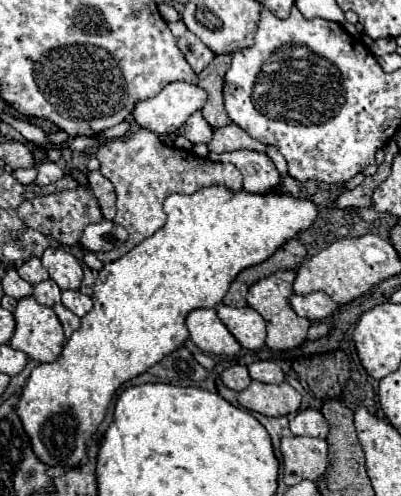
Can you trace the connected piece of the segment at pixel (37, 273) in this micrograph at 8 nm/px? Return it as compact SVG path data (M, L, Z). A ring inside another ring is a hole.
M37 257L27 259L17 271L19 271L19 275L21 275L27 283L31 283L31 285L37 285L37 283L49 279L49 273L43 269L43 265L41 265L41 261L39 261Z

